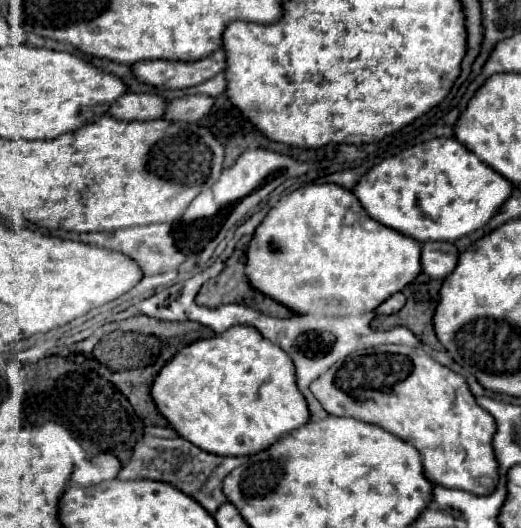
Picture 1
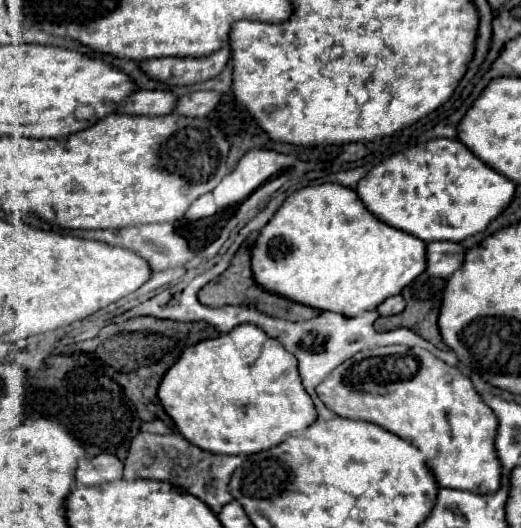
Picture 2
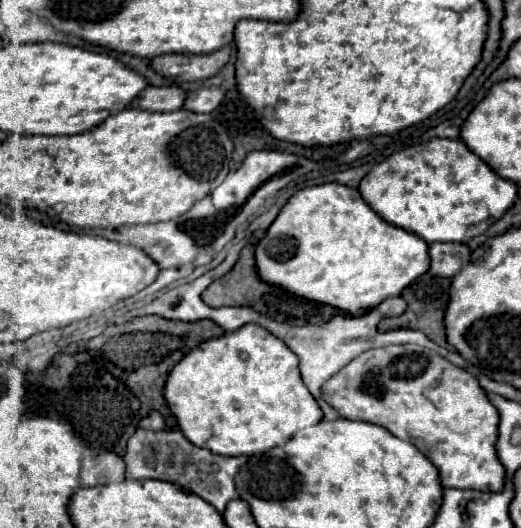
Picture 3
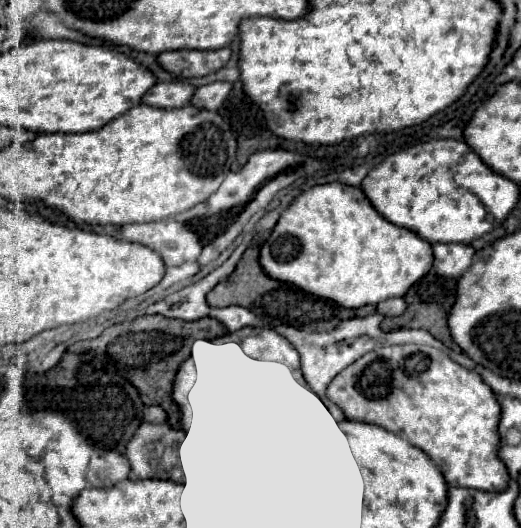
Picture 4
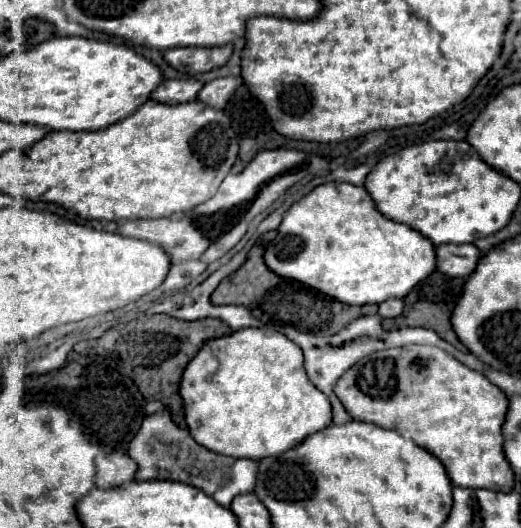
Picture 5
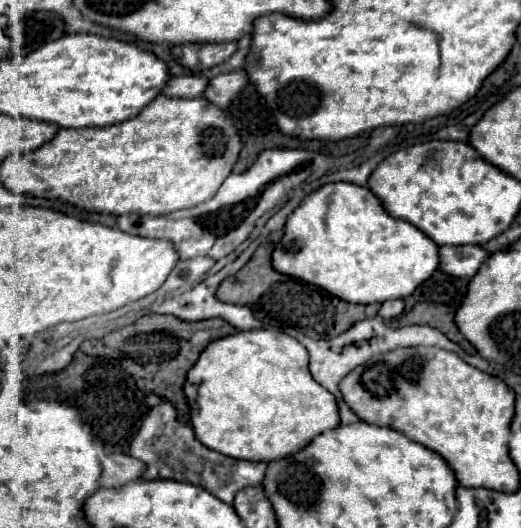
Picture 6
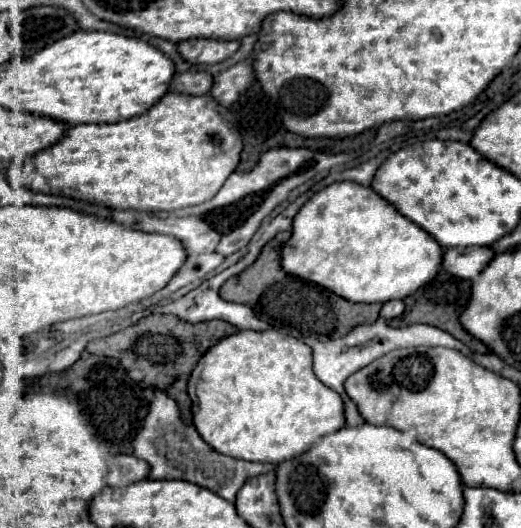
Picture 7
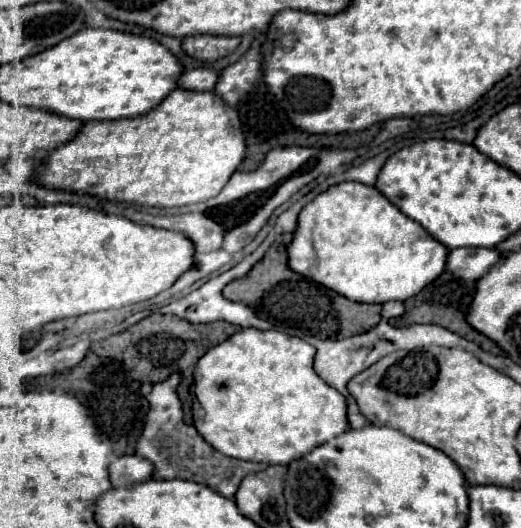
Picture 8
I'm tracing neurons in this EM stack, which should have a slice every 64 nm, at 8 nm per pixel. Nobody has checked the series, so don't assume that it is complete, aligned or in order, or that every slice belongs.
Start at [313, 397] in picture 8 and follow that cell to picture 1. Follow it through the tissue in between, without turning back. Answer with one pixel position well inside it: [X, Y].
[232, 394]

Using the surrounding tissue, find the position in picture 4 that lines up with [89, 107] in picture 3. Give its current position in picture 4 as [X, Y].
[89, 107]

